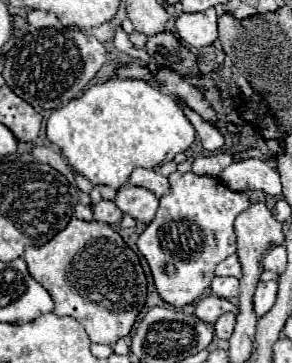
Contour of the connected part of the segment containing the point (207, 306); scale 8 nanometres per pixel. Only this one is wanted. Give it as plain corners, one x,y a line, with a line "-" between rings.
206,295
206,297
200,297
194,305
194,315
206,323
214,323
218,319
218,315
226,313
226,311
232,311
236,313
236,305
232,305
228,299
222,299
222,297
216,297
216,295

